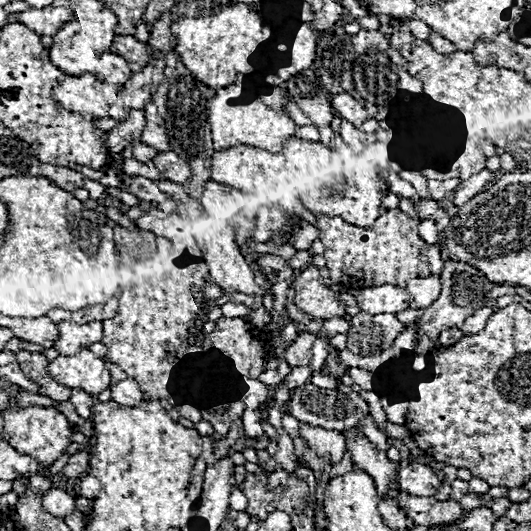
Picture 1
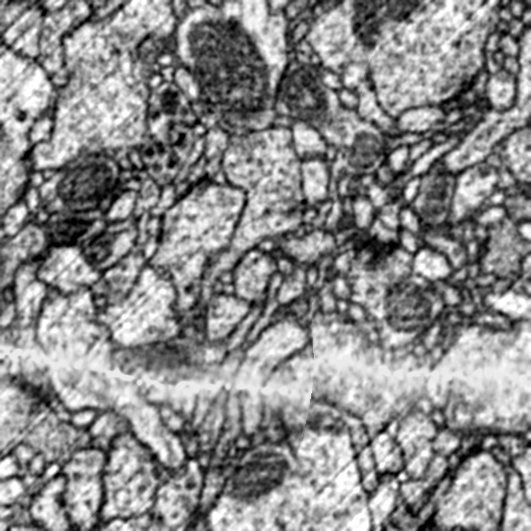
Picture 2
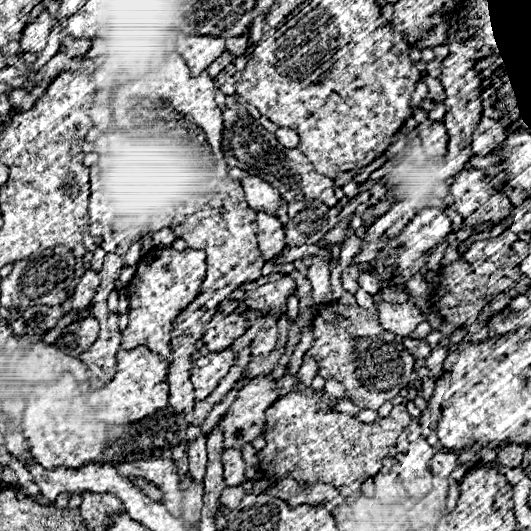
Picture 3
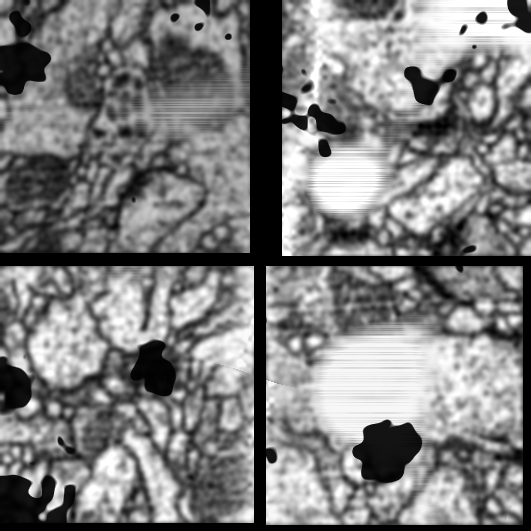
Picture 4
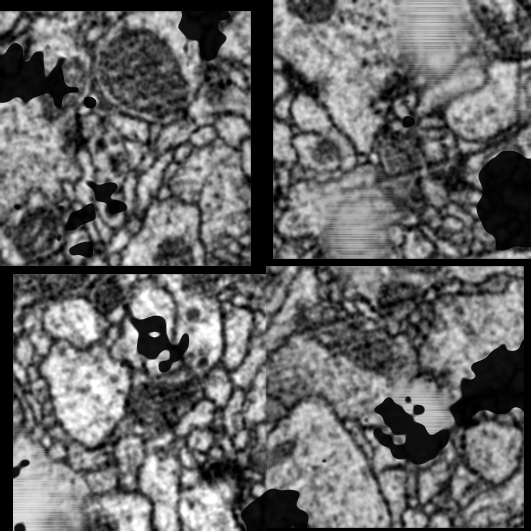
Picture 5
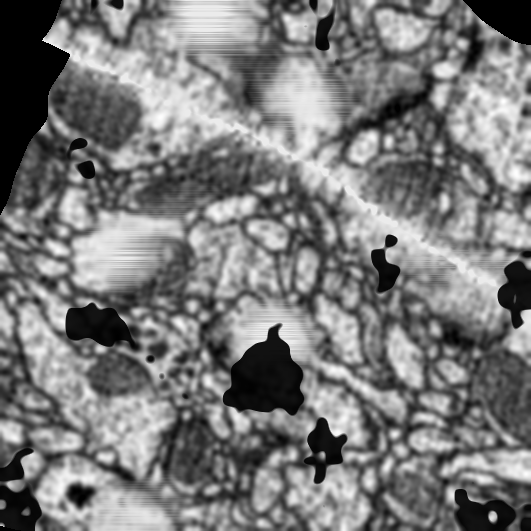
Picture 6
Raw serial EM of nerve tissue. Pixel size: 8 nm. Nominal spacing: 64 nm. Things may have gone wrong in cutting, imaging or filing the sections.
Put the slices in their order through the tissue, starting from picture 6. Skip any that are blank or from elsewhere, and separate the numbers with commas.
6, 4, 3, 2, 1, 5

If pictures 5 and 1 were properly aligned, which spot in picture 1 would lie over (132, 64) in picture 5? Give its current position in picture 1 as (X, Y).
(526, 214)

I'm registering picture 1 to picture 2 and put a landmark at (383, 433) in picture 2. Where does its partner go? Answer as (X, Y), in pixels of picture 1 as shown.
(97, 337)

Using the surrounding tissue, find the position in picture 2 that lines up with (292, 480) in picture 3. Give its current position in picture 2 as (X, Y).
(318, 402)

